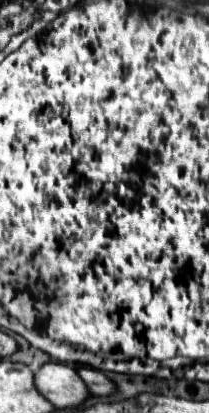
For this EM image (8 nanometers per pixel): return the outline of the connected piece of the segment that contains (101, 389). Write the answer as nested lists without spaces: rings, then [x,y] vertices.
[[[79,367],[77,375],[85,381],[89,393],[93,393],[93,395],[109,395],[115,387],[101,371],[91,369],[91,367]]]

